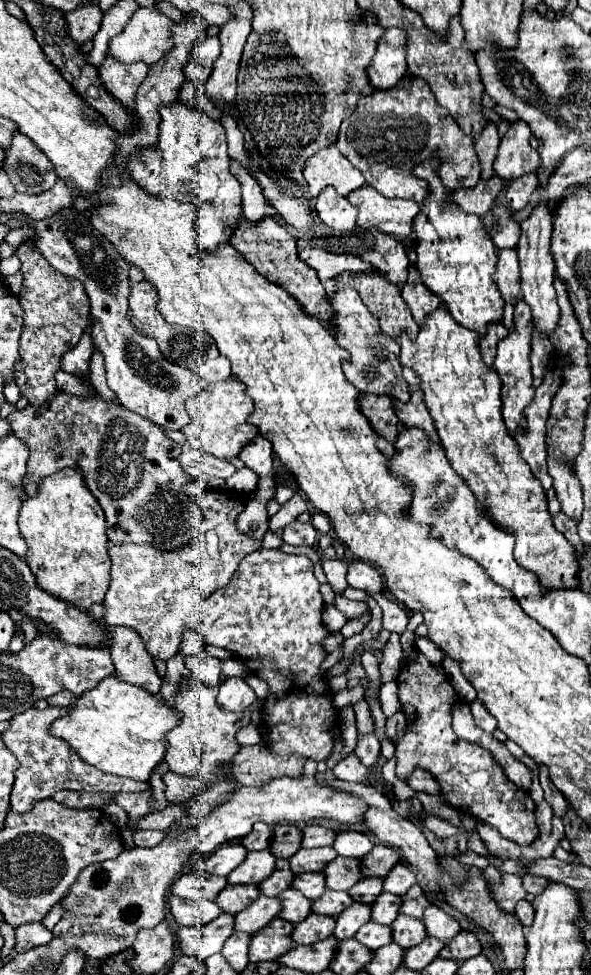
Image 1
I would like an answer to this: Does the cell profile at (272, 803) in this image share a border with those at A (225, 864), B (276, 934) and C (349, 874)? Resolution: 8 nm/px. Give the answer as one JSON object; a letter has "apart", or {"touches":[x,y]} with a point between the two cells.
{"A":{"touches":[218,847]},"B":"apart","C":"apart"}

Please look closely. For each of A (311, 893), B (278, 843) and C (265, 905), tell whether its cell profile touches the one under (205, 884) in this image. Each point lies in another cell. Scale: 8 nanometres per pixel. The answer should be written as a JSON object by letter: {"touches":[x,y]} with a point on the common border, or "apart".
{"A":"apart","B":"apart","C":"apart"}

